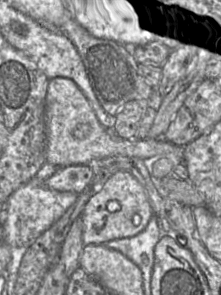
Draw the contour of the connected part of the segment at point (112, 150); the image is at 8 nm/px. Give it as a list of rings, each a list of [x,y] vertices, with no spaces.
[[[69,78],[49,80],[45,98],[46,160],[56,167],[89,165],[92,161],[111,156],[148,159],[167,157],[173,164],[183,164],[183,147],[163,139],[123,139],[98,121],[87,98],[78,85]]]

